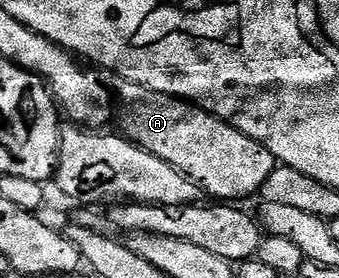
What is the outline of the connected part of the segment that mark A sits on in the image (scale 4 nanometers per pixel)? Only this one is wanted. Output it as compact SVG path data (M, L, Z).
M127 83L124 88L123 103L127 106L127 112L123 115L122 130L132 143L137 143L149 153L161 157L161 161L169 161L173 169L185 173L185 177L193 180L206 194L208 191L212 195L210 197L212 200L243 201L239 199L247 199L250 195L258 196L262 192L265 180L277 165L275 155L269 153L265 145L253 141L224 119L211 115L202 107L196 107L194 103L188 103L185 99L148 91L147 88L139 87L135 83Z

